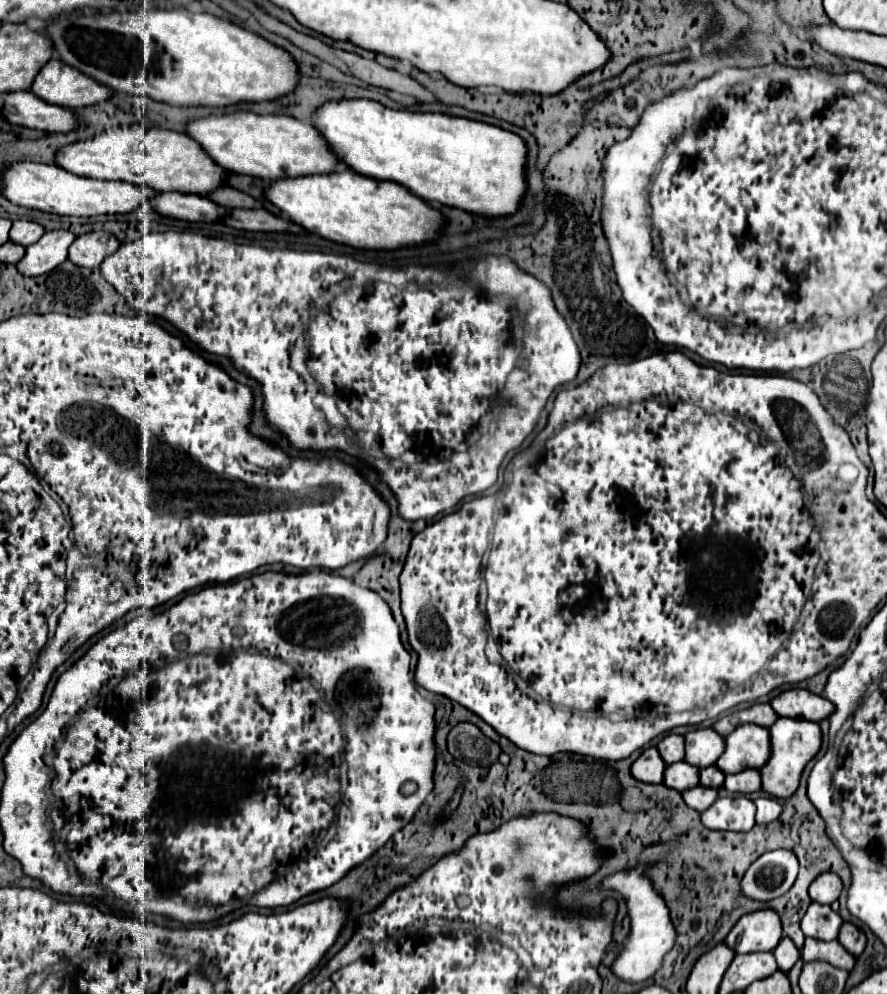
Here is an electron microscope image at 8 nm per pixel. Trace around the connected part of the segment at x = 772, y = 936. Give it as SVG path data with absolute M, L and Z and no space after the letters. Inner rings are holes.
M759 910L741 916L727 934L725 944L737 954L771 952L781 940L781 920L773 910Z

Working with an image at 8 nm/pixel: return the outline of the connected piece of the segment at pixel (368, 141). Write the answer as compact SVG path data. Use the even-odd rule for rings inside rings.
M365 98L329 100L313 112L311 122L317 128L317 132L325 138L329 150L347 168L375 180L397 182L423 200L435 200L439 204L463 208L467 212L483 216L507 216L517 210L519 200L525 192L525 178L523 178L523 166L527 158L525 142L517 134L507 132L493 124L439 112L433 114L433 112L391 110L379 102Z

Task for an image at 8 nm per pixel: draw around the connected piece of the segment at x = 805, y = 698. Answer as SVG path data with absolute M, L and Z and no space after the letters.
M801 688L781 692L779 696L775 696L771 700L771 706L779 716L803 718L803 720L811 720L811 722L819 722L819 720L827 718L833 710L831 702L827 702L827 698L817 696L809 690L801 690Z

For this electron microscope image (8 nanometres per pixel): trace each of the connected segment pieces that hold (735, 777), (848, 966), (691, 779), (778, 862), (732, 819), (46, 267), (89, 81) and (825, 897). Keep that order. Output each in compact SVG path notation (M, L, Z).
M743 770L739 774L725 774L725 790L735 794L751 794L761 790L761 778L757 770Z
M805 938L801 960L803 962L827 962L847 972L851 972L855 966L855 958L839 942L819 942L813 938Z
M685 760L669 764L665 768L663 784L669 786L669 788L675 788L679 792L683 792L683 790L693 788L695 784L699 784L699 770L695 766L691 766L691 764L687 764Z
M773 850L759 856L741 878L741 894L751 900L769 902L783 896L797 878L799 862L789 850Z
M745 796L717 798L701 812L701 822L711 830L747 832L755 826L755 804Z
M51 230L41 236L39 242L27 248L27 254L17 264L19 272L25 276L39 276L51 272L55 266L67 260L67 248L75 240L75 234L69 230Z
M55 58L39 70L31 84L31 92L41 100L63 108L81 108L111 96L109 88Z
M825 872L809 886L809 896L813 902L833 904L841 896L841 890L843 890L843 884L841 884L839 876Z

